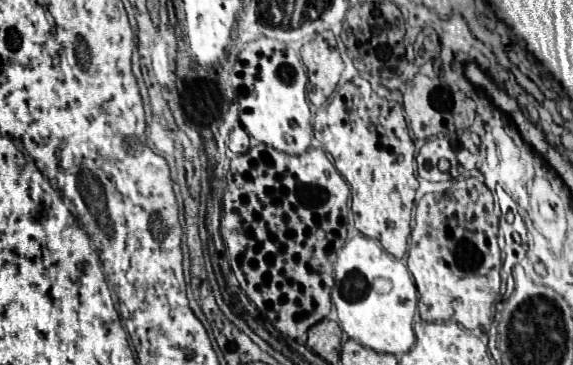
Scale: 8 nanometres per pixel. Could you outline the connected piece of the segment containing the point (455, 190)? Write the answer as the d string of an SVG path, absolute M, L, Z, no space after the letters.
M477 170L471 174L471 172L451 172L451 180L447 180L447 188L443 192L433 192L433 194L425 194L419 204L417 204L417 214L415 214L415 228L411 232L411 248L409 248L409 254L407 254L407 266L415 278L415 284L417 284L417 290L419 290L419 316L423 322L457 322L461 326L465 326L467 330L475 330L475 328L485 328L487 324L491 324L491 318L493 318L493 302L495 302L495 296L499 292L499 286L501 286L501 276L499 276L499 270L501 270L501 254L499 254L499 246L497 246L497 216L495 216L495 210L493 210L493 194L491 190L483 184L481 176Z

